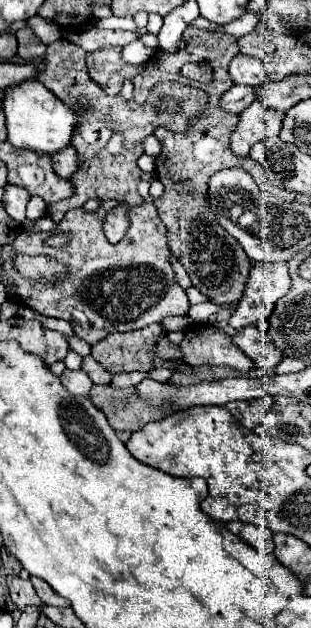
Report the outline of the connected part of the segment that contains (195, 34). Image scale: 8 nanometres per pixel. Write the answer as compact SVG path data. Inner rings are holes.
M189 27L189 29L185 29L185 33L183 33L183 41L181 41L179 49L181 49L181 51L177 51L177 53L167 53L167 59L165 59L165 61L161 59L159 63L152 63L155 62L156 57L159 56L157 55L159 51L157 51L149 61L149 67L147 67L141 75L137 75L137 77L133 79L135 95L137 95L135 101L137 101L137 103L143 103L143 101L147 99L151 87L157 85L159 81L179 81L179 83L185 83L185 79L183 79L183 75L181 75L181 67L183 67L185 63L207 61L207 63L213 65L213 69L215 69L215 79L213 79L213 83L201 85L201 89L203 89L209 97L213 97L213 99L219 99L221 93L227 91L227 89L233 85L233 81L231 81L231 77L229 77L229 73L227 73L229 61L239 53L239 47L237 47L237 41L235 41L233 35L227 35L227 33L221 33L221 31L205 31L205 29L191 29L191 27ZM157 65L159 65L159 69L165 69L165 71L153 71Z

